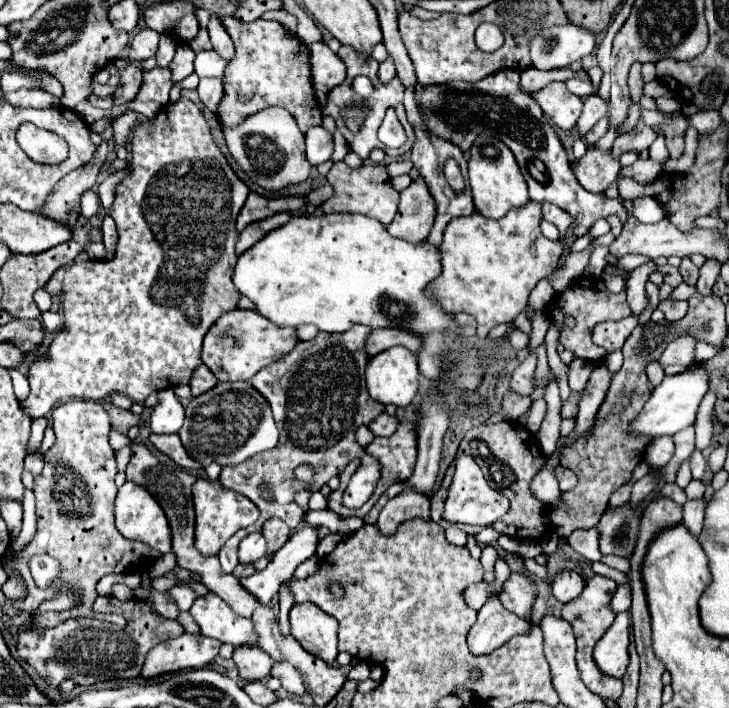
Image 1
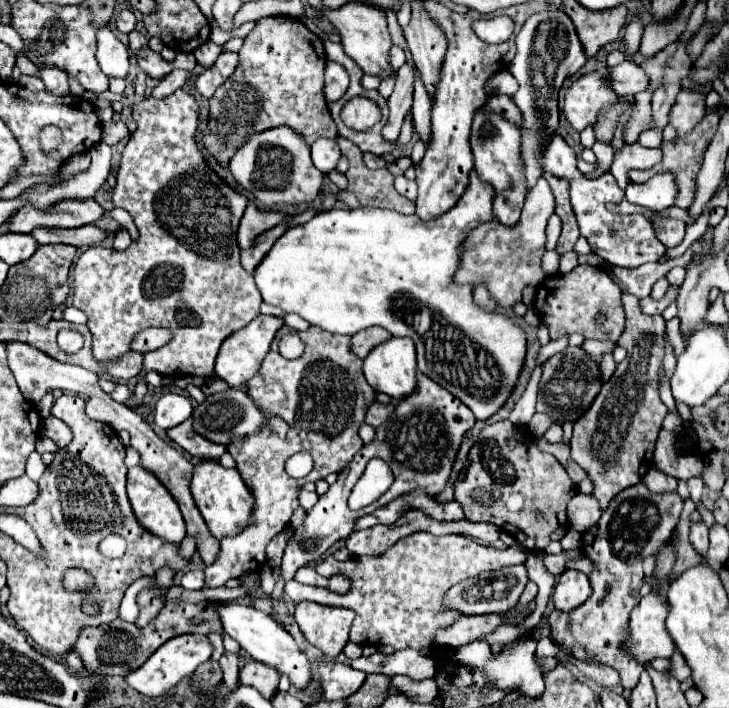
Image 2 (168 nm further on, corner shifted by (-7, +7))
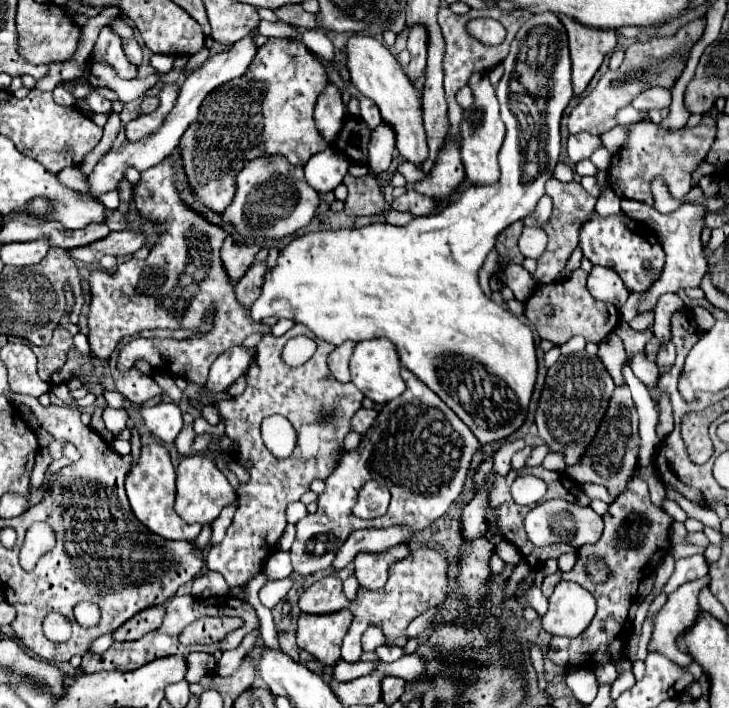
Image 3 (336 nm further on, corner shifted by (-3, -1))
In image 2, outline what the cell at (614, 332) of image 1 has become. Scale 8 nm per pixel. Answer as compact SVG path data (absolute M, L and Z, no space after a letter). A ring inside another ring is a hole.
M695 241L687 251L679 258L669 259L664 263L650 262L647 265L641 265L637 269L619 269L619 267L607 267L609 277L621 287L621 291L629 291L637 295L639 299L649 297L651 287L657 279L665 277L667 271L676 266L687 267L687 261L693 257L693 253L701 253L699 241Z

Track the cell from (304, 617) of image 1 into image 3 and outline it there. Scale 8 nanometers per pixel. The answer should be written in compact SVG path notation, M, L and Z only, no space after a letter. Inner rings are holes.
M339 609L331 615L299 615L297 645L319 659L323 665L339 661L339 645L351 625L351 611Z

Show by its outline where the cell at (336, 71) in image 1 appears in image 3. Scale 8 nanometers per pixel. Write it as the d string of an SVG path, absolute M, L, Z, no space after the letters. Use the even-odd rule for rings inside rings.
M327 85L327 89L321 93L321 97L317 99L315 105L315 125L317 131L321 133L321 137L333 145L335 137L339 135L339 131L343 129L345 123L345 105L341 101L341 93L335 85Z

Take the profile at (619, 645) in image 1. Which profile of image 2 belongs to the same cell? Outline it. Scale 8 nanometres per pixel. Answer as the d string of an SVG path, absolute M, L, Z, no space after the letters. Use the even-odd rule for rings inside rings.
M655 593L645 595L631 611L629 633L621 643L621 651L631 655L641 665L657 657L669 659L675 651L675 643L665 629L665 617L667 599L655 597Z

